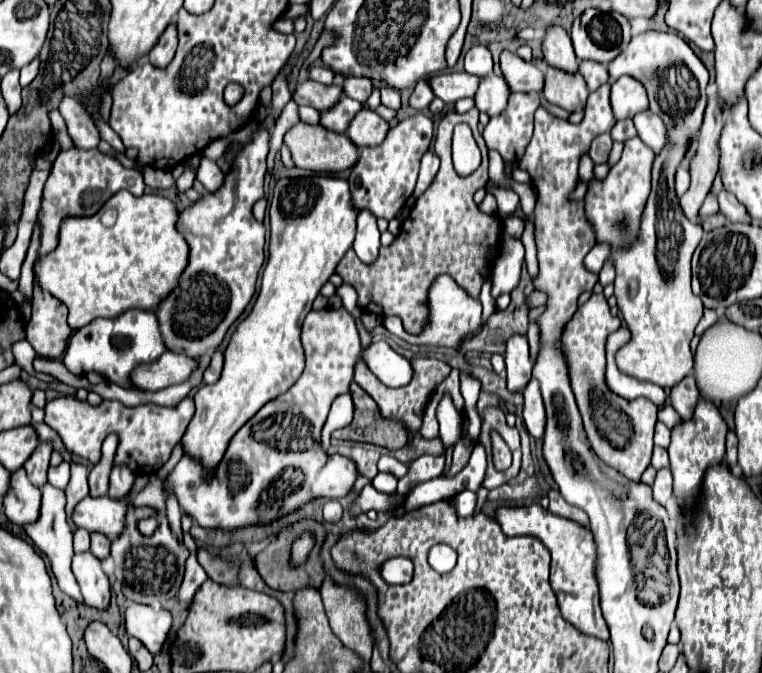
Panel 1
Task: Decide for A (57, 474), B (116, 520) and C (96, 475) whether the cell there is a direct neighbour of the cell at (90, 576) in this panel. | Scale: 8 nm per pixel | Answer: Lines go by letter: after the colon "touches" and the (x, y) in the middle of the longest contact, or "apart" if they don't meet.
A: apart
B: apart
C: apart

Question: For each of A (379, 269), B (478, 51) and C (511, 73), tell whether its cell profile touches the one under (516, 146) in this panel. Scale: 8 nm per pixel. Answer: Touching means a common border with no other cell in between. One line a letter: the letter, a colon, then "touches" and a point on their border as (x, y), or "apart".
A: touches (484, 141)
B: apart
C: touches (526, 91)

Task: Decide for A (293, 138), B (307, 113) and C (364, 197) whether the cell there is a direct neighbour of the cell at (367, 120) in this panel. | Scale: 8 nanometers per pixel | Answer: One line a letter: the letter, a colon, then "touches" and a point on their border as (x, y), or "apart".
A: touches (351, 141)
B: apart
C: touches (379, 143)

